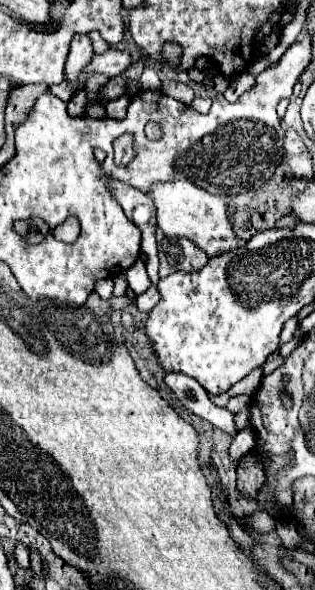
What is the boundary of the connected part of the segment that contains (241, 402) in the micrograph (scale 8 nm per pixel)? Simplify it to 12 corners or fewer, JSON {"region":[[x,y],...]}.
{"region":[[234,396],[228,402],[228,410],[232,414],[248,408],[248,396]]}

